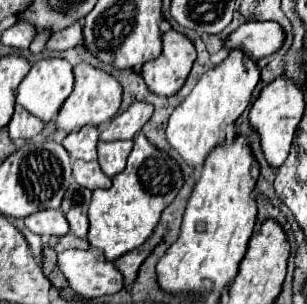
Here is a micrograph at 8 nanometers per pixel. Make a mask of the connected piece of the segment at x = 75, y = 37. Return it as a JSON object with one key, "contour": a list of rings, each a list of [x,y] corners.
{"contour":[[[75,21],[75,25],[69,25],[67,29],[61,29],[59,33],[55,33],[47,41],[47,49],[49,51],[65,51],[65,49],[77,47],[81,43],[83,43],[83,27],[79,21]]]}

